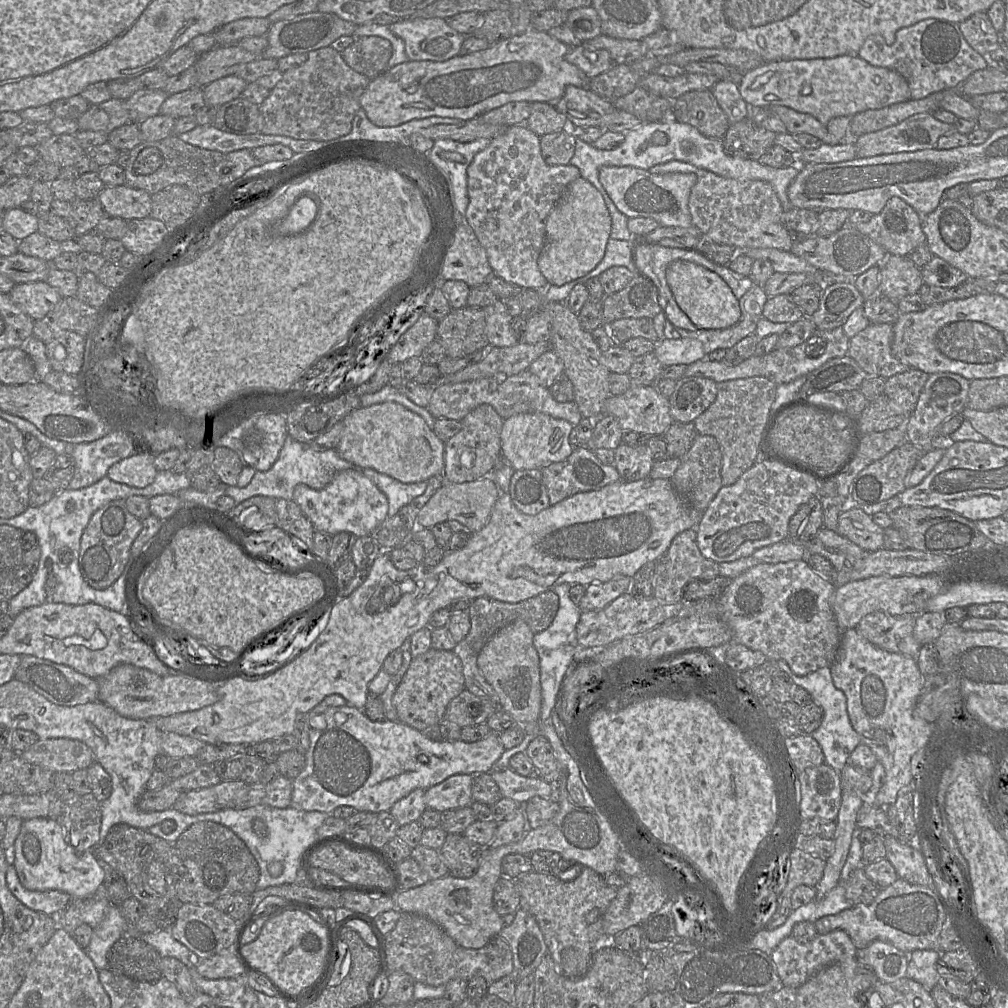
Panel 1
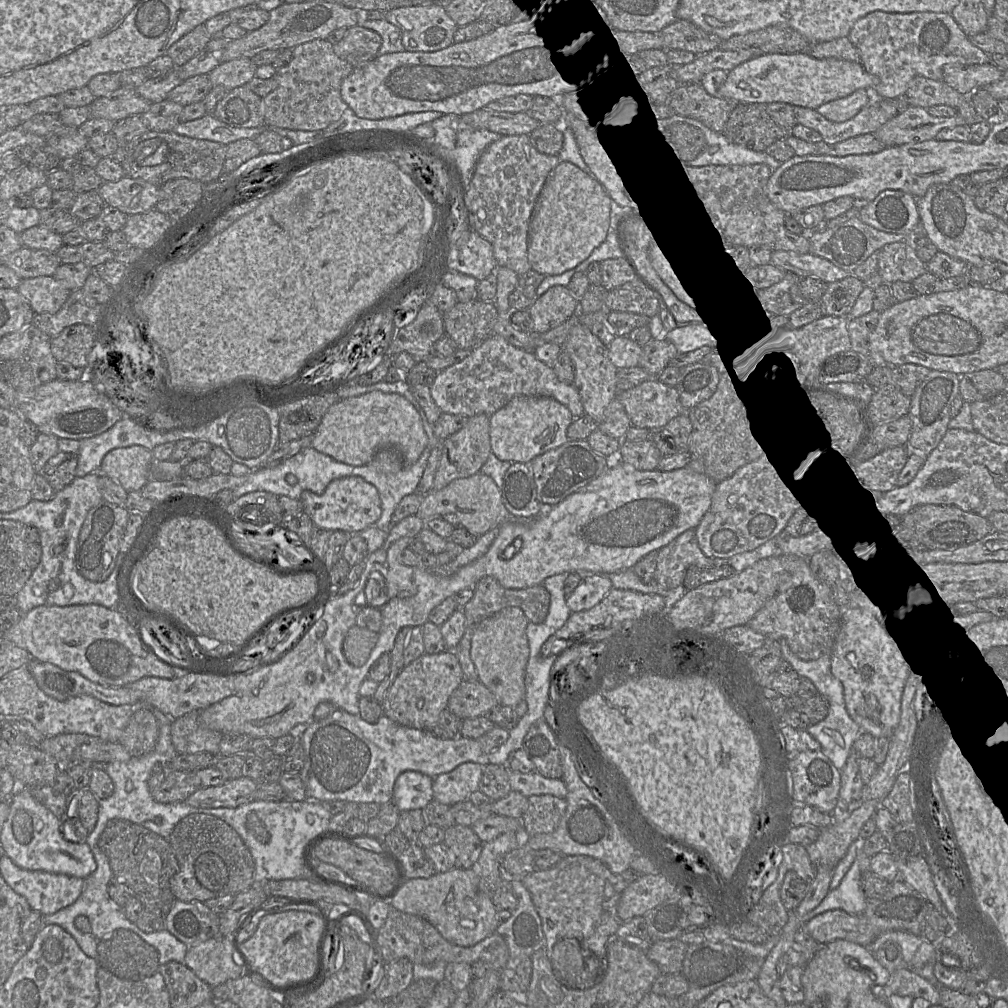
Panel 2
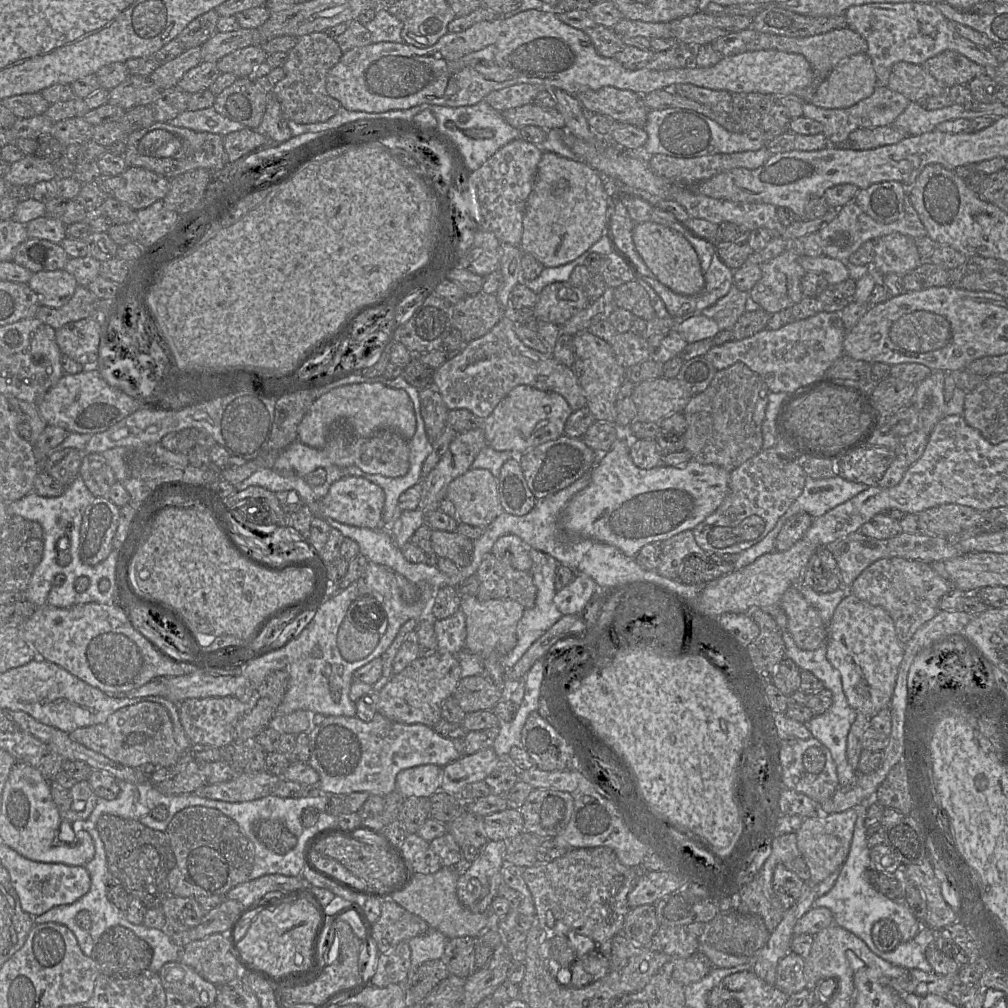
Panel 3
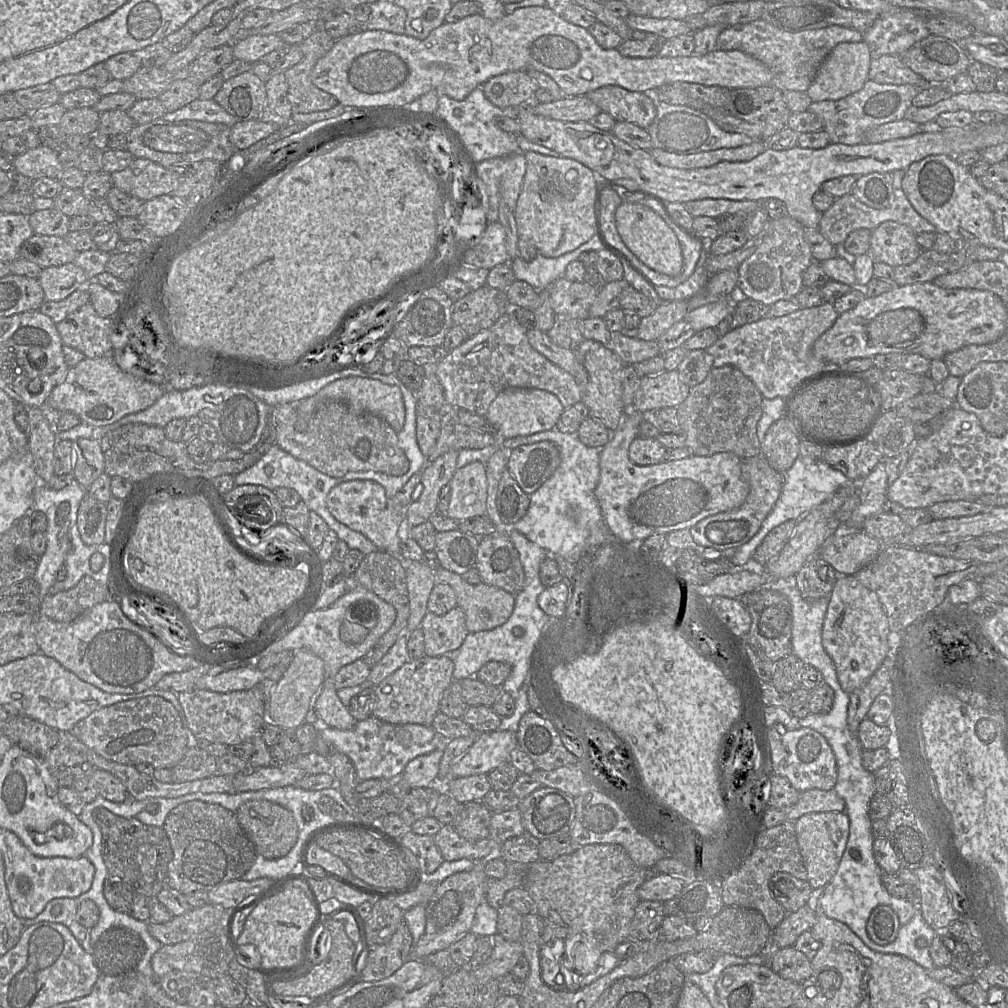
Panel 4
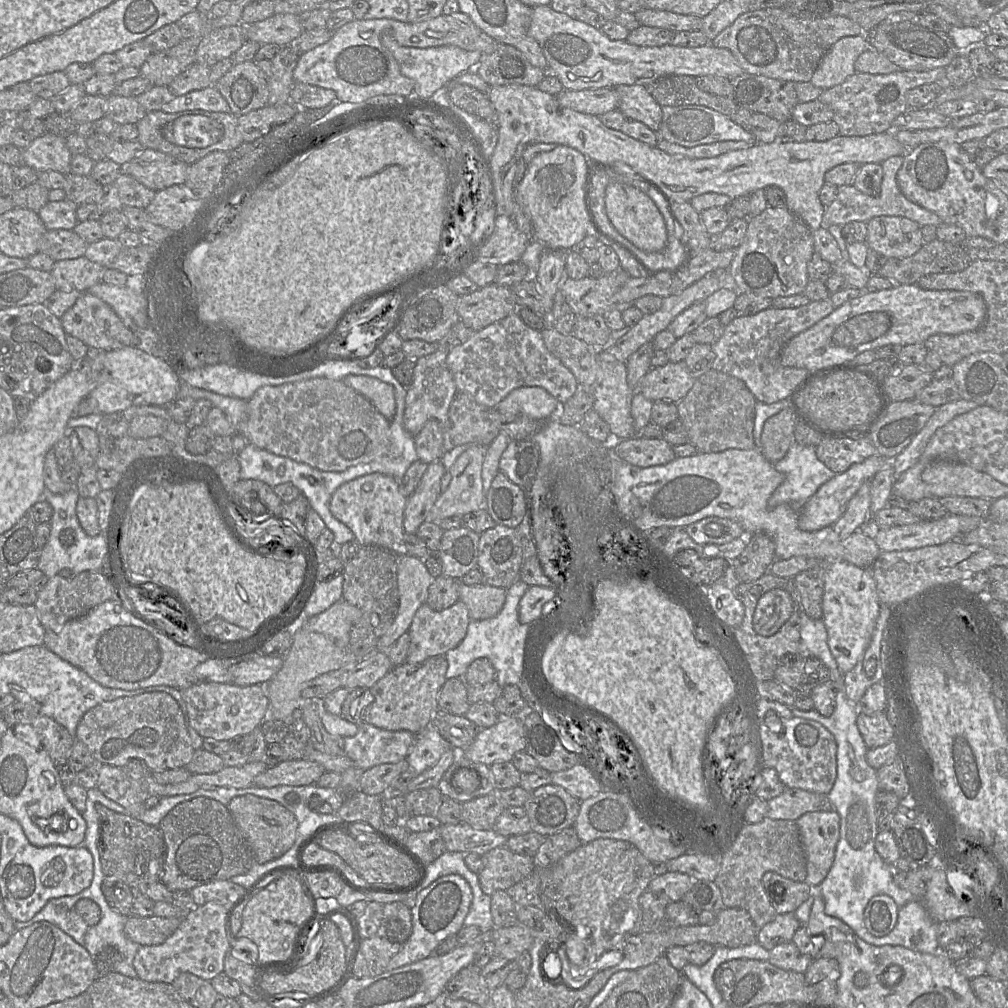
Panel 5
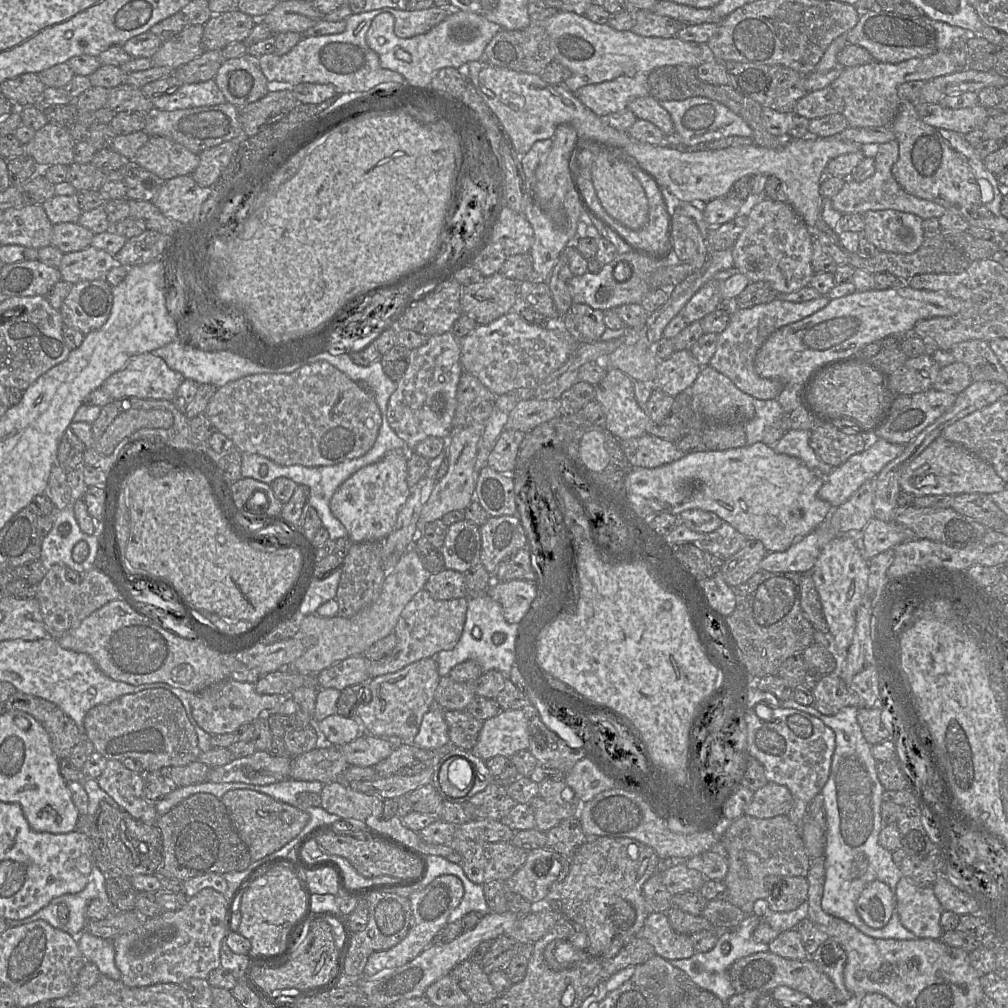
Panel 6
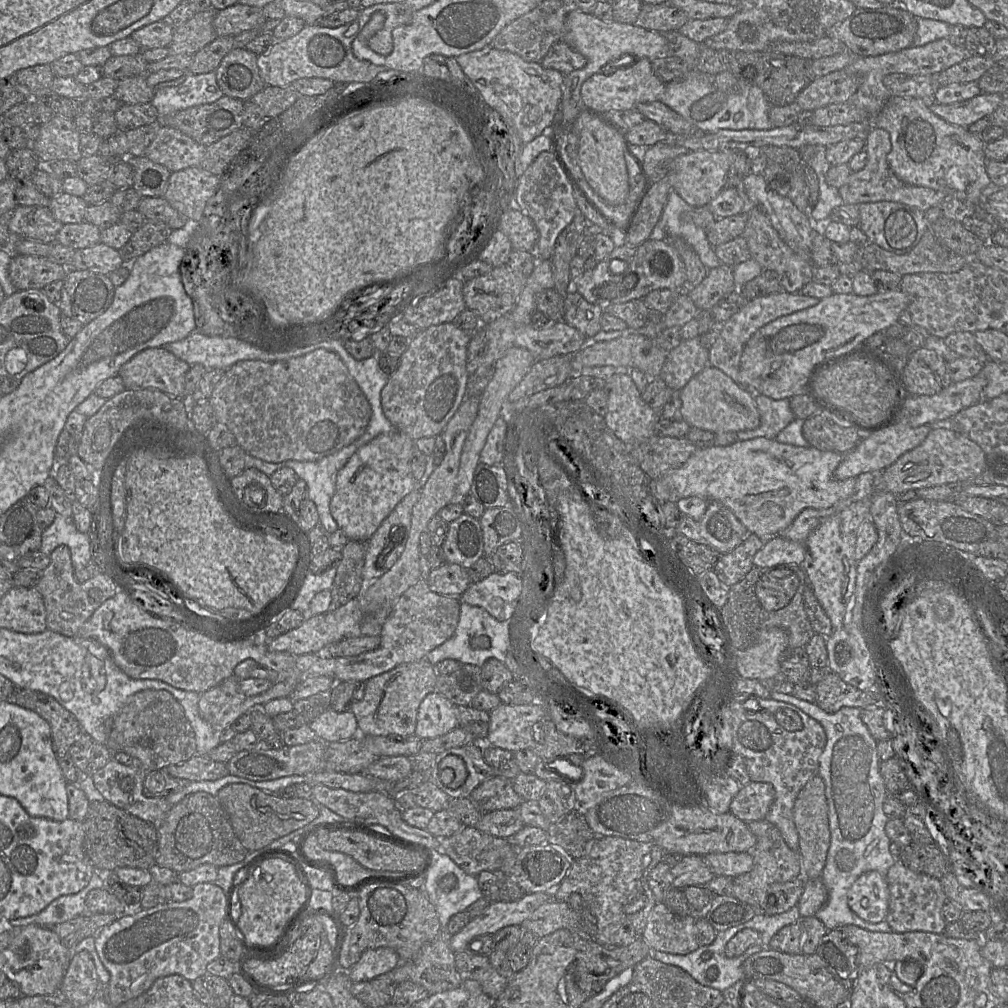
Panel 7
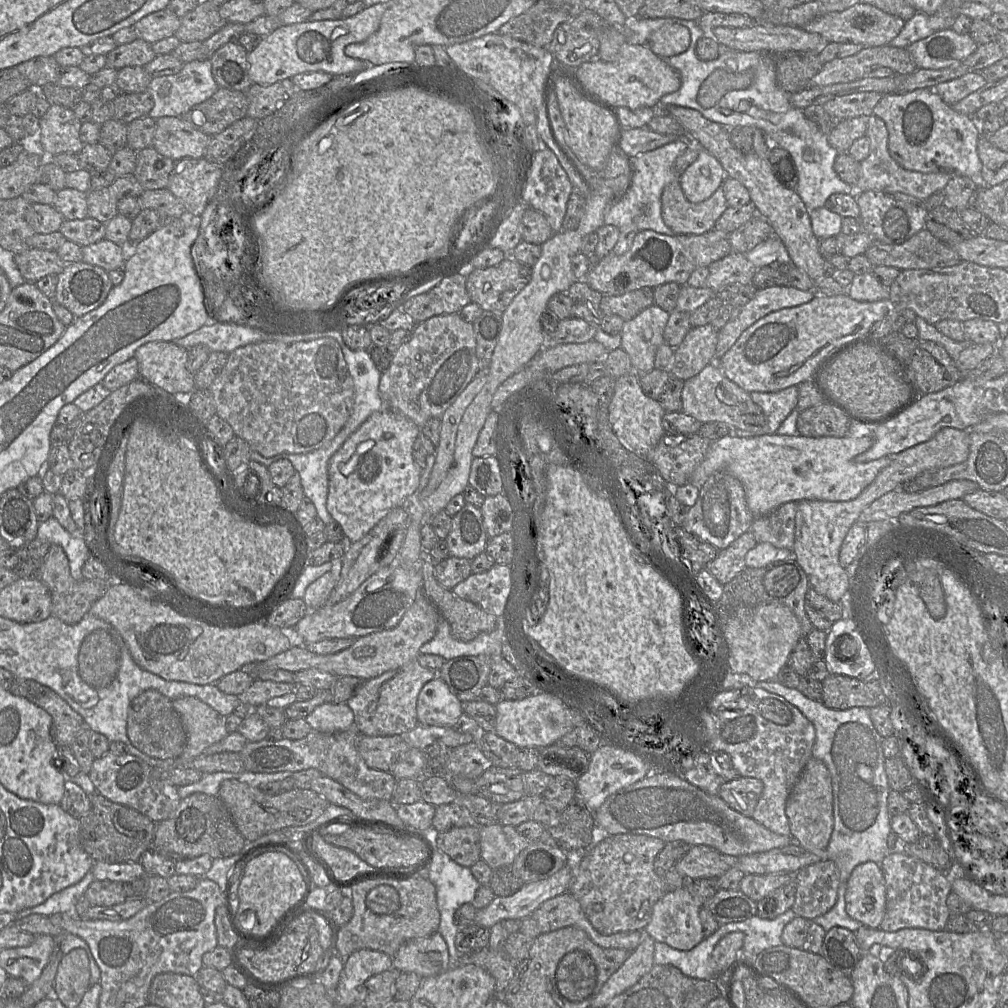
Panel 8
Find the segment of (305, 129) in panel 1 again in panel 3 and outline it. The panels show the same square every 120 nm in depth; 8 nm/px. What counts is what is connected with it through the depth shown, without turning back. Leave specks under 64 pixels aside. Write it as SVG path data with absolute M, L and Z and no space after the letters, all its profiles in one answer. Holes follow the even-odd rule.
M314 32L298 38L297 44L289 51L289 59L283 66L285 76L272 89L270 96L274 96L281 104L286 119L299 124L323 122L336 114L341 103L331 97L326 90L328 72L341 59L343 52L336 40L330 38L326 32Z

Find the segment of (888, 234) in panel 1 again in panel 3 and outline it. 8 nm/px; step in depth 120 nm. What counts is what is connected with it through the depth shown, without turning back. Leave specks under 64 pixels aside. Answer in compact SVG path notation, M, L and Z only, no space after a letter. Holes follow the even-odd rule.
M884 181L859 189L855 202L876 222L890 224L904 215L904 195L900 182Z

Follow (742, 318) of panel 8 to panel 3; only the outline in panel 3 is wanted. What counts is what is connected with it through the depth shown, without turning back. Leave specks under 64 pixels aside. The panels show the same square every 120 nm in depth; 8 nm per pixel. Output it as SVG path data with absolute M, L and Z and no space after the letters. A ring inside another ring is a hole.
M819 311L778 330L766 328L751 337L713 346L704 356L717 371L742 362L764 380L770 392L789 393L825 375L826 370L844 354L845 334L840 312Z

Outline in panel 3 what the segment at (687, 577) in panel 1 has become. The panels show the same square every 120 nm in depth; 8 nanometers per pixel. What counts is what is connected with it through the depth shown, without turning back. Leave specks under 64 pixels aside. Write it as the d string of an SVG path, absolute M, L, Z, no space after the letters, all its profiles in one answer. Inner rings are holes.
M685 530L663 541L661 560L656 569L658 574L670 579L678 579L680 566L688 555L696 555L707 563L735 564L738 554L707 553L697 544L693 530Z

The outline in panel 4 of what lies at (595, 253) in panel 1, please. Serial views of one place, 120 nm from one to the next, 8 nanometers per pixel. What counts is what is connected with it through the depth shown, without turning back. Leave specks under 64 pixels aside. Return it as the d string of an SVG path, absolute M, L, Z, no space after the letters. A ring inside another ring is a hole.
M526 152L524 155L527 168L514 209L519 239L532 242L539 254L555 258L577 249L595 234L601 235L600 206L606 182L600 181L591 169L571 158L552 157L537 152Z

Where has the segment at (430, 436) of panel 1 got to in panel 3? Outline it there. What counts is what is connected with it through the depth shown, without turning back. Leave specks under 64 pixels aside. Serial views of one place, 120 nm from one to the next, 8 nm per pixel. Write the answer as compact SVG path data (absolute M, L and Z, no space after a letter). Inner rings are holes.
M356 383L340 386L317 398L297 428L298 440L303 444L323 449L329 427L334 422L346 424L360 438L369 438L383 429L391 429L409 441L416 431L413 404L402 389L392 389L381 383Z

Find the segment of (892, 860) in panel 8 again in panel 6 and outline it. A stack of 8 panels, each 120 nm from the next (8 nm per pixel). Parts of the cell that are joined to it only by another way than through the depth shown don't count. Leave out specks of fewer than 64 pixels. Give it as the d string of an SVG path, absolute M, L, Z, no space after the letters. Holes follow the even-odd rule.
M902 876L895 890L895 911L917 939L940 940L944 933L940 922L944 909L933 887L917 886Z

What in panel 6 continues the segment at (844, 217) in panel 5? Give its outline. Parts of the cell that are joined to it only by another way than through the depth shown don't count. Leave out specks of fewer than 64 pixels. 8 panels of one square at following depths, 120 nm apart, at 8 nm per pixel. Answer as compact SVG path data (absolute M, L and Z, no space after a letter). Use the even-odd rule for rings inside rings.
M896 139L876 145L873 148L875 172L862 182L856 182L852 178L846 179L841 191L832 199L832 207L844 214L863 215L868 211L896 210L911 213L923 220L940 218L945 213L945 208L929 200L915 197L902 189L892 173L892 167L899 157L899 145Z

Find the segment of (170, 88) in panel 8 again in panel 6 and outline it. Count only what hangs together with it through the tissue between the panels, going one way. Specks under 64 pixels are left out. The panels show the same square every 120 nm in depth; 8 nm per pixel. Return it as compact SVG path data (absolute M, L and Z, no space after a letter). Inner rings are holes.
M214 79L199 83L183 84L172 94L162 95L152 101L153 108L162 111L214 106L225 102L225 97Z

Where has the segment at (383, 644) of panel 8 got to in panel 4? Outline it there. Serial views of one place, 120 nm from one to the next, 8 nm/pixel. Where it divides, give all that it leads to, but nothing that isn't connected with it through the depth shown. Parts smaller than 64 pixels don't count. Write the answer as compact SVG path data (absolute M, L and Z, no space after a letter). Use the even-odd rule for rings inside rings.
M459 606L444 615L426 612L420 628L424 634L424 655L428 657L443 656L458 649L470 633Z

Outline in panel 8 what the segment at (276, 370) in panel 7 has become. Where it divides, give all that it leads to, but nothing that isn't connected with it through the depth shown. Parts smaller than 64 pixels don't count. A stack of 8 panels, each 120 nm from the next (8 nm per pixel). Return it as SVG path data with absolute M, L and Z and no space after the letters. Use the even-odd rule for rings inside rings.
M321 337L309 341L298 341L295 343L284 343L279 341L262 341L239 347L228 354L228 360L222 372L208 388L211 392L216 408L216 414L230 424L235 436L244 439L252 451L263 457L269 458L277 454L301 454L328 446L339 431L344 427L353 413L354 384L348 371L343 352L338 342L330 337Z

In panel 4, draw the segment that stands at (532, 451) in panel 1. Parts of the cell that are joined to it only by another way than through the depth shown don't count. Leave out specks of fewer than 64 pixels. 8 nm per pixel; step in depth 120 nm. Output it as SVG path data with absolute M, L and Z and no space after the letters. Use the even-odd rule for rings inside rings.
M513 387L506 388L497 395L490 404L485 417L495 429L498 438L507 439L555 428L564 409L558 397L551 392Z

